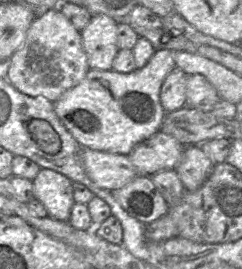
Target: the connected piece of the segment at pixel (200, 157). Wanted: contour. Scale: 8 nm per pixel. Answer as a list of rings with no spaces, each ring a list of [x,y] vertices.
[[[198,145],[185,146],[182,158],[175,168],[186,192],[200,188],[210,175],[213,161],[201,150]]]

